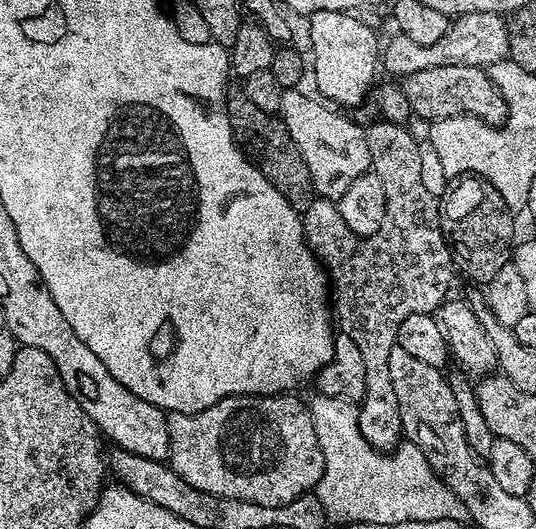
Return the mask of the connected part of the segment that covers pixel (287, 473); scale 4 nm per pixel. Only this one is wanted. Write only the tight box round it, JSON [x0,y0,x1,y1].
[168,392,325,506]

